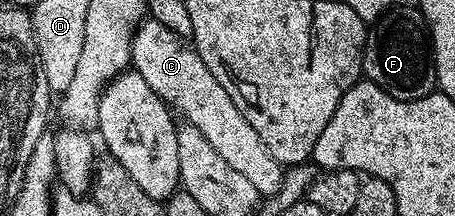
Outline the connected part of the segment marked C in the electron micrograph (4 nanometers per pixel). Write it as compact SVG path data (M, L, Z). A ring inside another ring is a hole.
M147 17L139 23L138 29L134 33L130 62L133 70L138 71L140 77L144 77L144 81L148 81L148 85L152 85L154 92L167 105L173 108L179 116L182 114L181 118L185 122L200 129L200 133L204 133L205 139L212 144L212 149L216 149L216 153L220 153L220 157L224 157L224 161L228 161L228 165L232 165L232 169L237 169L257 189L259 196L269 197L277 193L284 174L283 164L278 163L276 157L272 157L272 153L268 153L268 145L264 145L264 141L260 141L260 137L256 134L256 129L252 129L252 125L248 125L248 117L244 117L244 113L240 113L240 109L236 109L236 101L232 101L232 97L228 97L224 85L220 85L220 81L216 81L216 77L212 77L208 65L204 65L204 61L200 61L197 51L187 40L172 33L172 29L168 29L168 25L160 25L160 21Z

